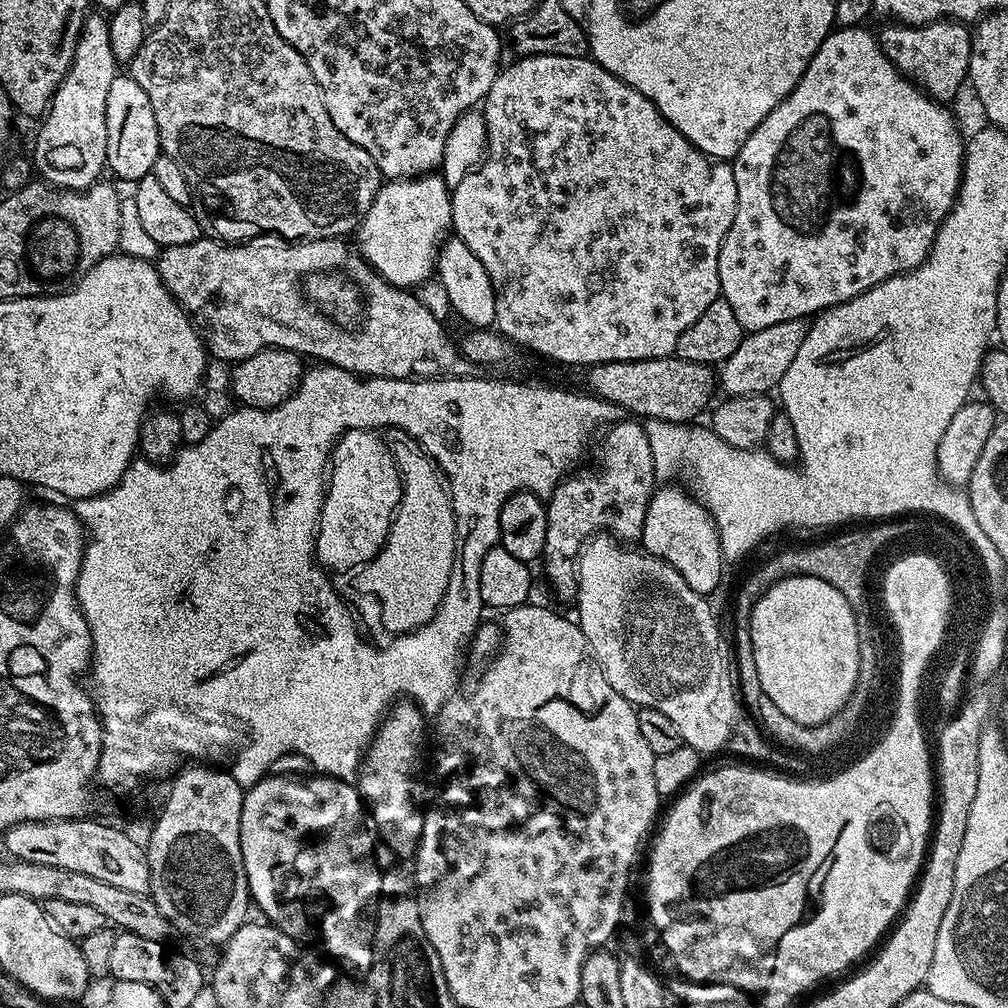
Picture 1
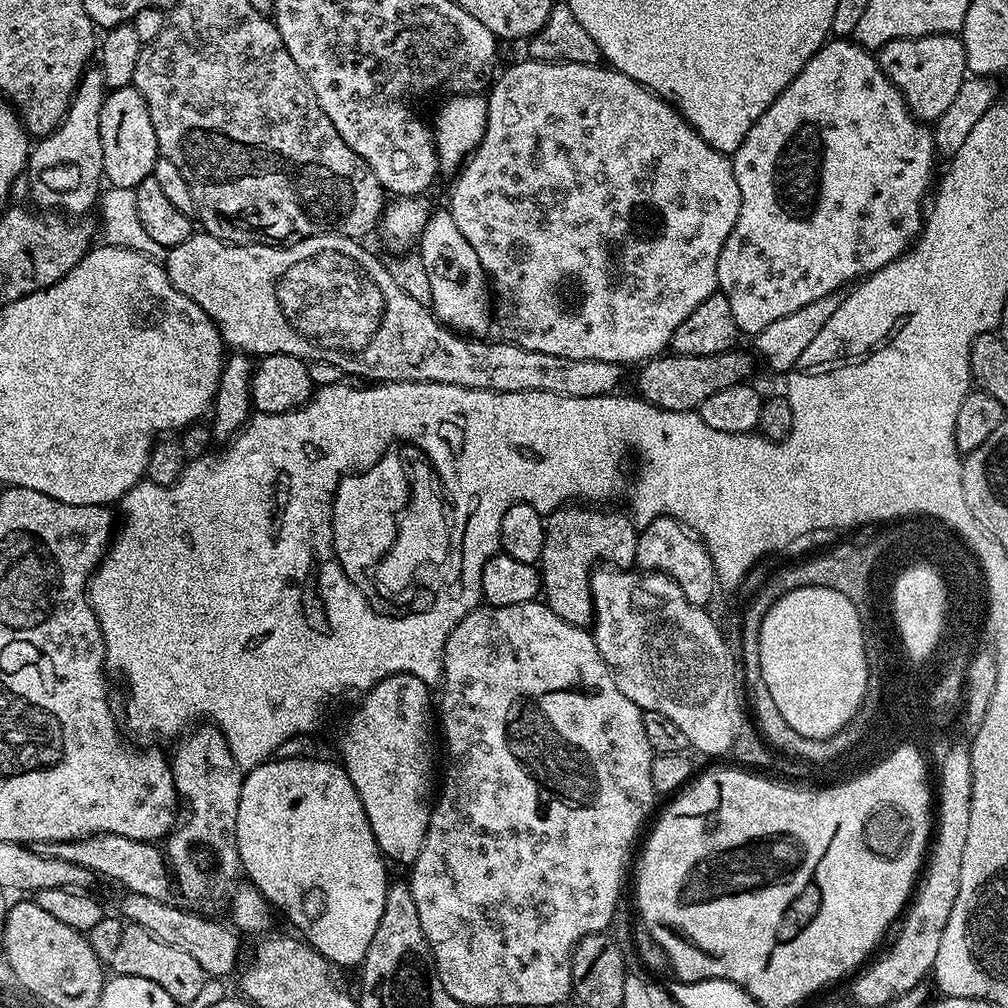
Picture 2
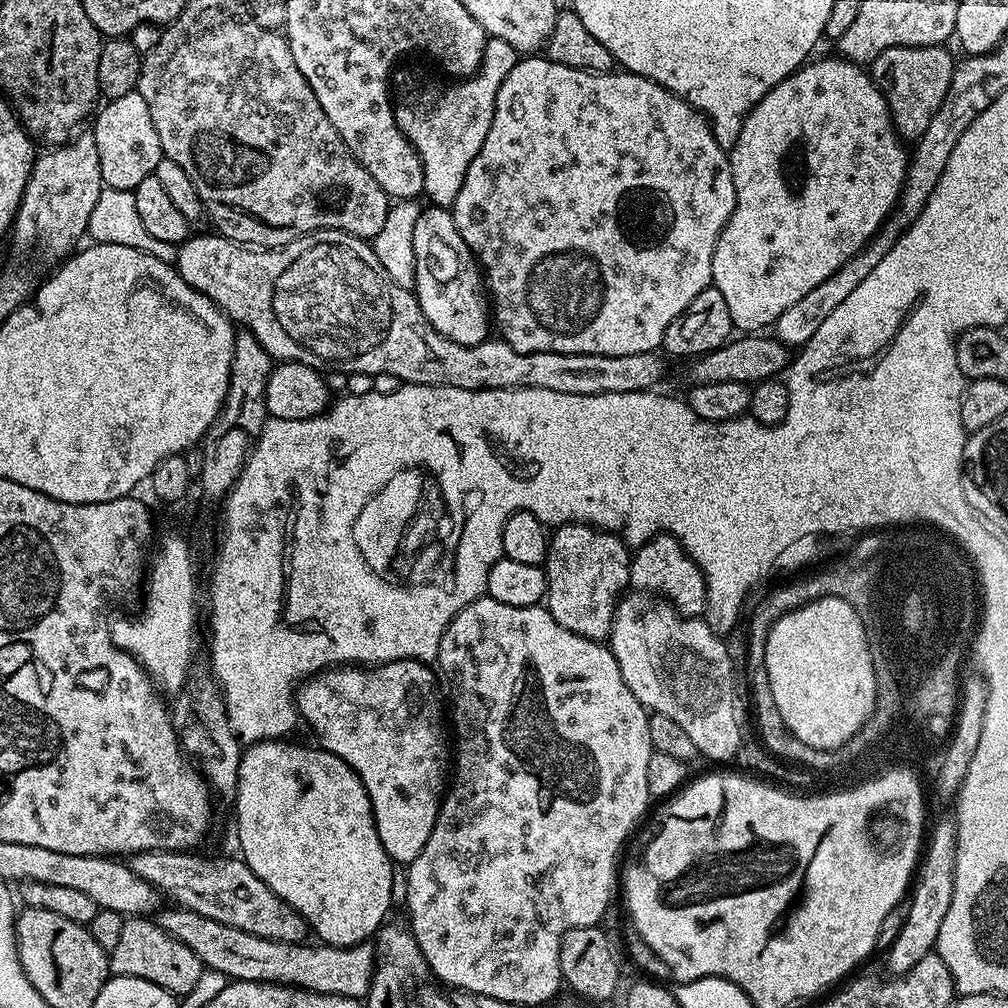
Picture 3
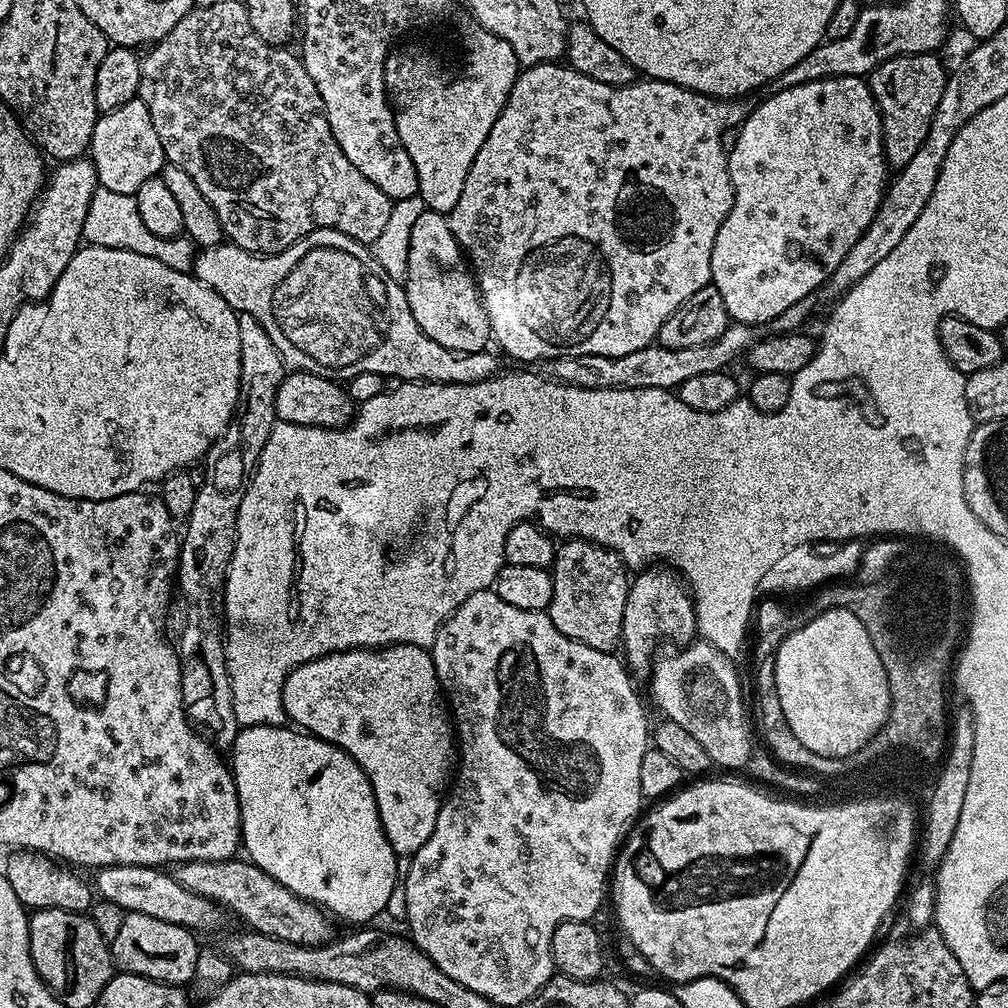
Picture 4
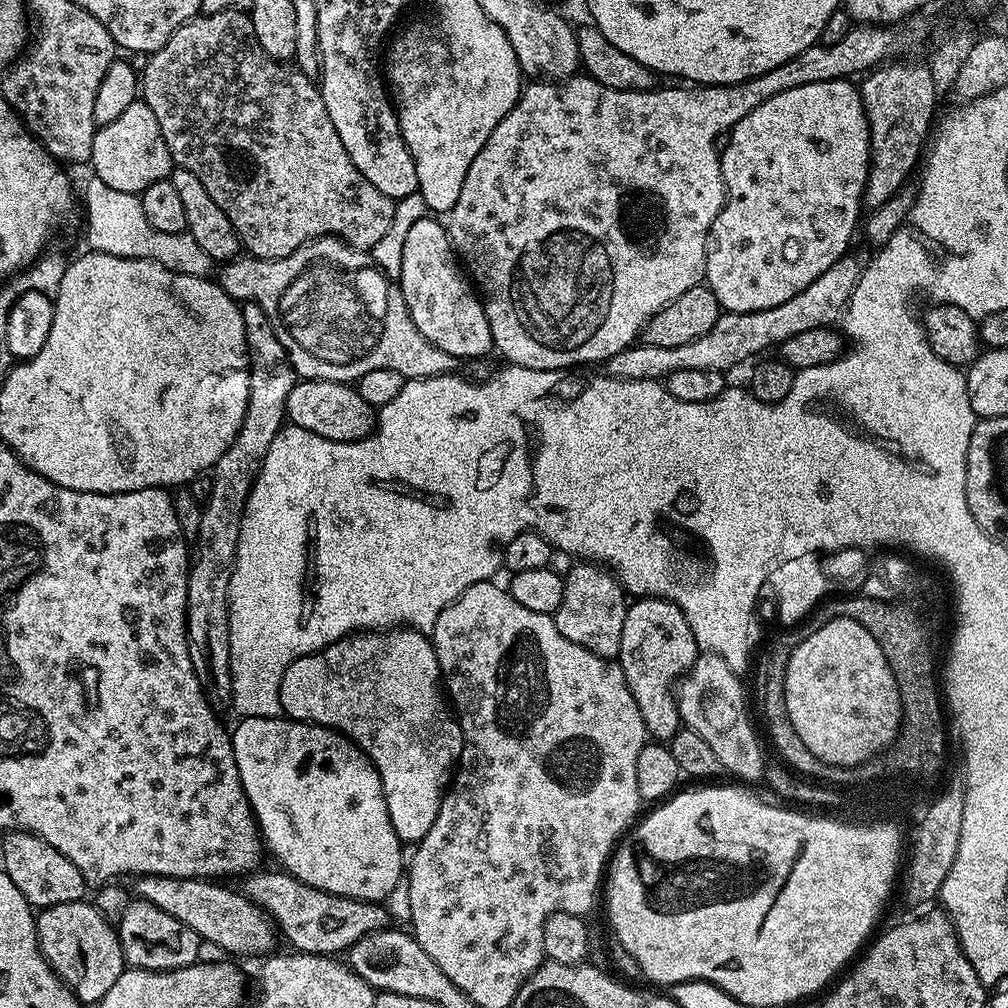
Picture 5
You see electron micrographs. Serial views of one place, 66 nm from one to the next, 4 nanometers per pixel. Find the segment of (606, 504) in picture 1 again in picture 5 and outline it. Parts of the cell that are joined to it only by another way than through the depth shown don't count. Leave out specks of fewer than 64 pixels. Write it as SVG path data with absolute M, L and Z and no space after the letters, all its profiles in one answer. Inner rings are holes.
M576 562L569 572L563 573L564 589L562 590L562 602L554 614L558 631L570 642L578 642L590 654L598 654L603 660L616 660L620 654L622 646L622 622L626 622L629 601L626 599L626 593L619 580L612 575L607 567L601 566L595 562Z

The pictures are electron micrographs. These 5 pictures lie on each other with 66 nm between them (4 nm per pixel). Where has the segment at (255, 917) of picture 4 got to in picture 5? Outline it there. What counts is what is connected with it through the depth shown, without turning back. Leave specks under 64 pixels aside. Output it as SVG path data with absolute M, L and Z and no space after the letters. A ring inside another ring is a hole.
M257 870L245 875L242 891L250 902L257 904L272 918L279 935L283 939L285 936L297 952L335 957L347 953L348 947L358 942L358 938L376 932L379 928L389 927L390 917L383 903L335 896L314 886L306 886L283 870L264 871Z

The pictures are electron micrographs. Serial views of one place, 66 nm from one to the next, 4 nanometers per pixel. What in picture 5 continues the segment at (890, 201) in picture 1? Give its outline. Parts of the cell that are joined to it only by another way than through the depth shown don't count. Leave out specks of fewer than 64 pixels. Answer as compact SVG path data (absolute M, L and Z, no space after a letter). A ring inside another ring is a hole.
M851 79L827 80L826 82L810 82L810 86L794 86L794 90L782 90L782 94L774 94L774 98L766 98L742 122L738 122L729 132L730 146L720 154L720 169L724 179L725 202L718 218L710 226L708 249L706 250L706 266L704 280L708 289L718 298L721 309L725 312L757 312L770 310L770 306L782 306L794 294L802 294L814 278L826 274L834 262L838 262L849 251L852 235L857 235L861 223L860 208L864 204L864 187L868 181L870 166L870 130L864 103L860 97L860 89Z

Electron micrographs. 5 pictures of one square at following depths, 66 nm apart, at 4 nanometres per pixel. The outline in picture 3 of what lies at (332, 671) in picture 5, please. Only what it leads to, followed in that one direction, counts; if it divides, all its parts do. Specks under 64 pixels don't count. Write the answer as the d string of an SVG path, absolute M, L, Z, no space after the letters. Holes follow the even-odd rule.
M395 660L389 664L377 664L375 666L337 666L326 668L323 672L317 672L315 676L308 677L297 687L296 690L296 711L299 719L304 720L312 727L312 732L317 736L319 747L324 748L330 754L342 758L355 772L360 775L361 782L366 786L366 794L370 798L372 813L376 819L376 829L378 838L382 838L382 846L386 854L391 858L393 865L407 866L422 854L422 846L426 846L426 838L434 830L434 822L438 818L440 801L446 791L446 781L450 776L450 736L446 731L446 716L440 712L428 712L436 704L436 684L438 688L438 676L435 671L432 672L427 663L422 660Z

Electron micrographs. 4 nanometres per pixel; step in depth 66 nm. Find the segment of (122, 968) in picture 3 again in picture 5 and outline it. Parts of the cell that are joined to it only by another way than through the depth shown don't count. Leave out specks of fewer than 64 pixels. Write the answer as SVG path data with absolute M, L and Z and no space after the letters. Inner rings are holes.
M139 898L129 899L126 910L122 910L122 918L118 921L118 935L124 963L128 968L173 972L198 961L200 936L194 934L194 930L190 930L186 922L178 922L178 918L166 914L166 910L158 910L154 902Z

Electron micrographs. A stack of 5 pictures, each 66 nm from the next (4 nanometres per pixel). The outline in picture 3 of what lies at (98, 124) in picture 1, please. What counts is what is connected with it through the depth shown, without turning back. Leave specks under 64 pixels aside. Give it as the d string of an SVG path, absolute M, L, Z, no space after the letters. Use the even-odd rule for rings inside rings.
M81 131L68 143L41 151L28 176L20 209L16 211L16 219L10 229L13 250L40 252L41 258L51 266L67 260L81 247L80 239L85 239L90 213L98 203L98 194L103 187L98 146L91 131Z

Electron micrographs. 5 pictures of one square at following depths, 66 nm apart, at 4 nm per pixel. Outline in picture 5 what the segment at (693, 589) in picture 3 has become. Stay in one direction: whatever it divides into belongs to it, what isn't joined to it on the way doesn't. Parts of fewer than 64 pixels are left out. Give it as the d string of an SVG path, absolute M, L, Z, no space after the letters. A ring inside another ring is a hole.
M659 596L636 598L629 603L626 622L622 622L622 646L618 663L630 694L634 694L634 702L638 702L644 728L653 741L671 741L674 733L680 731L682 721L674 689L677 687L678 678L687 675L692 669L697 655L696 639L690 630L690 622L686 622L686 614L682 614L678 605L673 604L671 600L662 600Z

